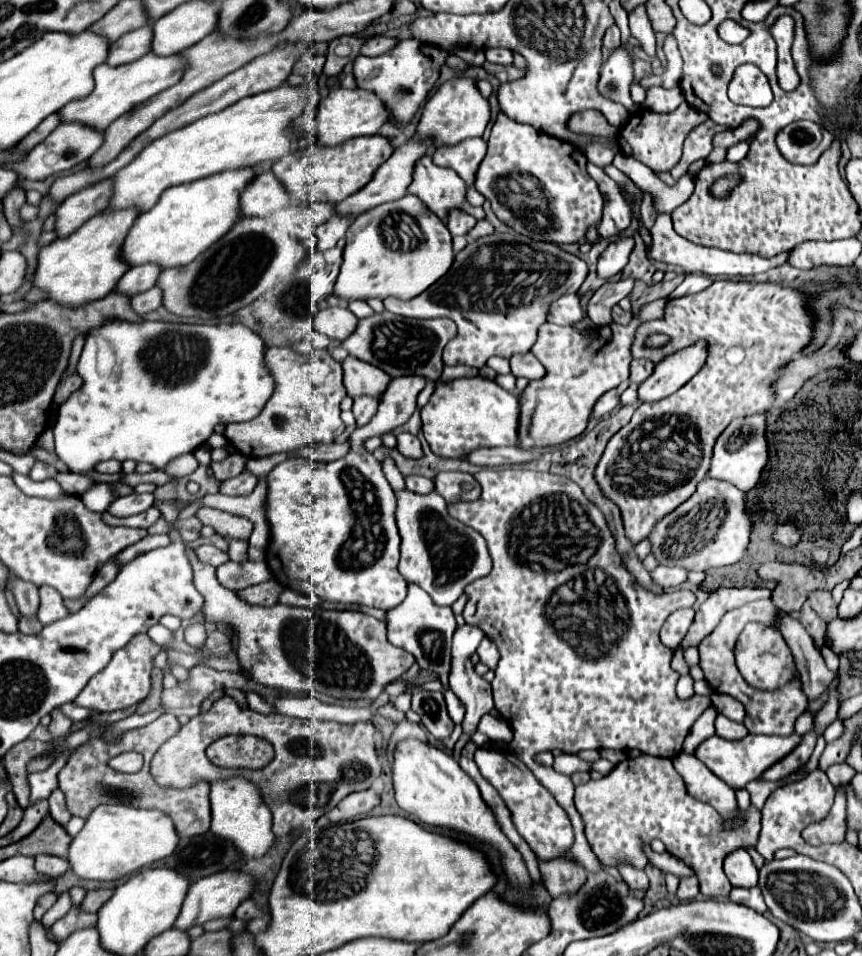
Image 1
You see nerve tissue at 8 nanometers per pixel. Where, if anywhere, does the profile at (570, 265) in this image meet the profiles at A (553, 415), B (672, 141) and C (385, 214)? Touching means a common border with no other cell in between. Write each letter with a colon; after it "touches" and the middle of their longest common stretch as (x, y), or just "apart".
A: touches (537, 334)
B: apart
C: touches (426, 288)

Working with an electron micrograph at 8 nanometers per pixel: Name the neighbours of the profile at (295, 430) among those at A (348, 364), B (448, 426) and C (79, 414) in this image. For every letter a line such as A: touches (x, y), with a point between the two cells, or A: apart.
A: touches (342, 378)
B: apart
C: touches (268, 398)

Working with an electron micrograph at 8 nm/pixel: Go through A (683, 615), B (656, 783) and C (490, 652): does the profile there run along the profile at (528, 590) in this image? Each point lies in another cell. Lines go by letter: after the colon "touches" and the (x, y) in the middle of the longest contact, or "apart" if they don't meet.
A: touches (682, 638)
B: touches (583, 828)
C: touches (497, 648)

